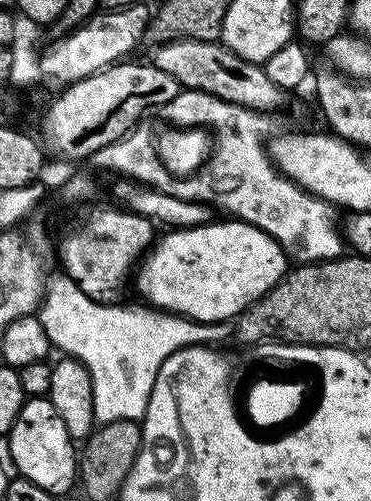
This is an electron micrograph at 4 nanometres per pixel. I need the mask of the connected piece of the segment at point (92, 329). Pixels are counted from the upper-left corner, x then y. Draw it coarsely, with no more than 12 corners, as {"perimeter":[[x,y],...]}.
{"perimeter":[[63,273],[39,318],[98,424],[144,420],[171,353],[234,324],[96,303]]}

